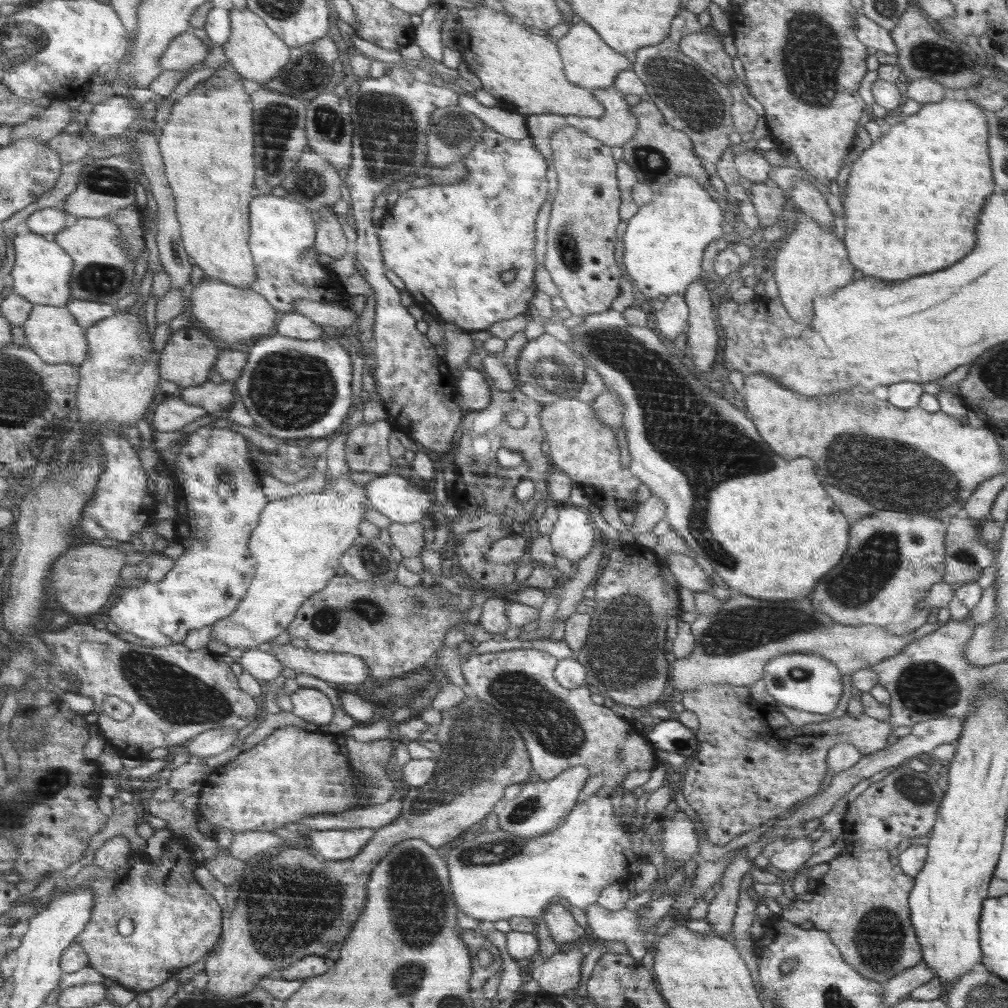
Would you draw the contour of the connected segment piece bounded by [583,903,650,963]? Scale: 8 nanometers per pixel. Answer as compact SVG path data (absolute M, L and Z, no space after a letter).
M598 903L588 905L583 910L588 920L588 926L592 928L592 935L598 940L614 940L626 944L628 954L641 962L648 948L647 939L650 930L640 930L640 908L638 910L608 910Z

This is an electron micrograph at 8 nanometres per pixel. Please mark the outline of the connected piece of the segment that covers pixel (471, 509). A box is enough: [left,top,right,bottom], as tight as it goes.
[448,332,559,593]

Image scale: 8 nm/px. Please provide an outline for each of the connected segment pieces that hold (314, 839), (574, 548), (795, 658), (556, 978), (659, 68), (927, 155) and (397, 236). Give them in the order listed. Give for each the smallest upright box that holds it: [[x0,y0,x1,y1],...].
[[306,828,375,860],[549,503,594,563],[762,653,842,714],[527,948,584,995],[631,8,736,164],[842,97,994,284],[378,126,549,331]]

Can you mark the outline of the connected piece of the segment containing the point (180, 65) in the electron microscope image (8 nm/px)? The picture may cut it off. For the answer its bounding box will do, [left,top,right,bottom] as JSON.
[160,30,212,71]

